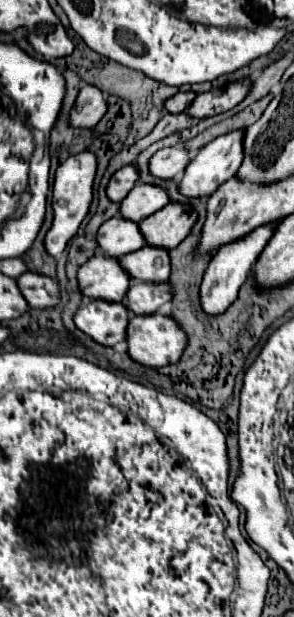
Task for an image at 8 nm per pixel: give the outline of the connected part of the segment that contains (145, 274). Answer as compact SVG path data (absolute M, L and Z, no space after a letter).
M144 246L120 258L122 268L130 272L132 278L146 282L166 282L170 278L170 256L164 248Z

